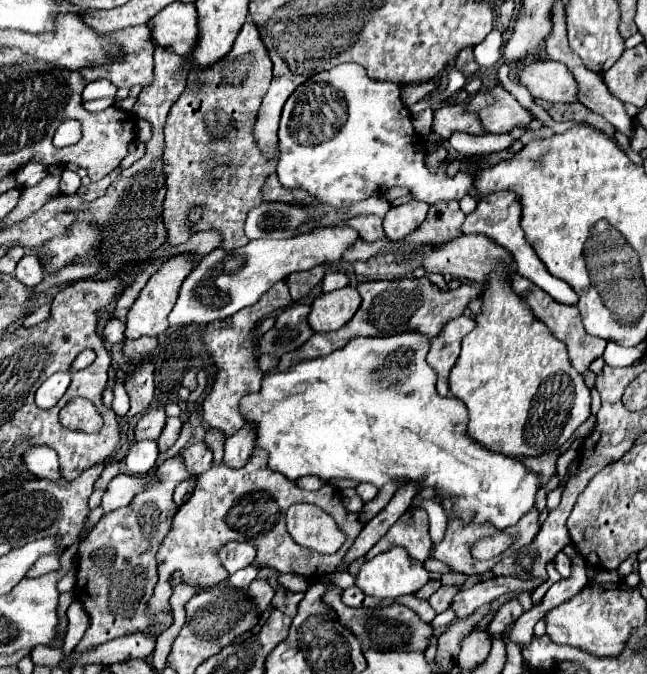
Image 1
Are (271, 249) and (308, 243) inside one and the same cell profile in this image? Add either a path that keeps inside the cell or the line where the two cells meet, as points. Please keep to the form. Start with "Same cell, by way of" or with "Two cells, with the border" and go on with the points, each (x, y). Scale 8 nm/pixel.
Same cell, by way of (289, 245)

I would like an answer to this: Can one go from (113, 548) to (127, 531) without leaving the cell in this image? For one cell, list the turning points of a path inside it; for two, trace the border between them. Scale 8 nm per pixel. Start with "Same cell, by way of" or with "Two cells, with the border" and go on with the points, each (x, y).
Same cell, by way of (118, 536)

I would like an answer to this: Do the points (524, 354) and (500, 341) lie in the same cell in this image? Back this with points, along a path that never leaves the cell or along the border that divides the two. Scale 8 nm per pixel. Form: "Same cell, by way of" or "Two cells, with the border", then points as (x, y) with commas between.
Same cell, by way of (515, 344)

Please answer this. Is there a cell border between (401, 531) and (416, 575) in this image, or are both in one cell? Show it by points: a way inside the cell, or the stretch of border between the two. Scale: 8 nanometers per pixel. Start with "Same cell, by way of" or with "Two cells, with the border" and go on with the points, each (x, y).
Two cells, with the border (366, 560), (372, 559), (374, 556), (390, 550), (390, 548), (401, 546), (406, 549), (406, 552), (414, 560), (423, 563)

